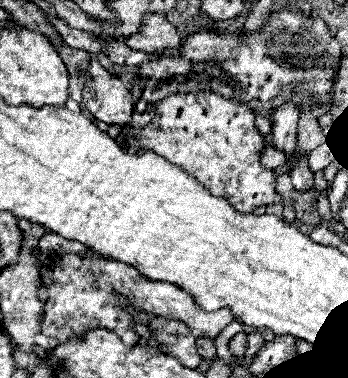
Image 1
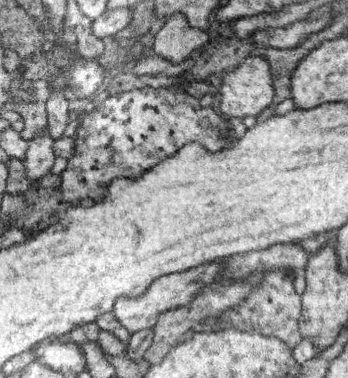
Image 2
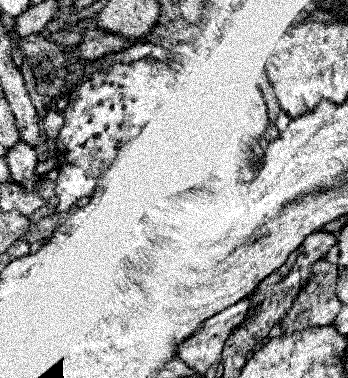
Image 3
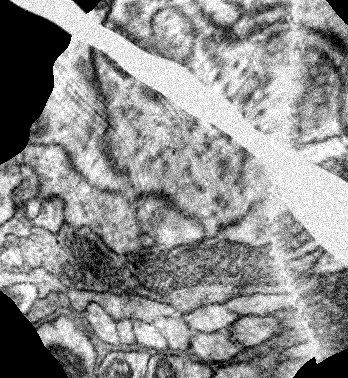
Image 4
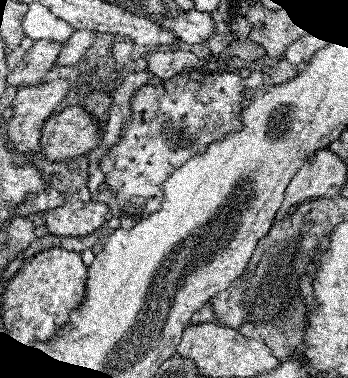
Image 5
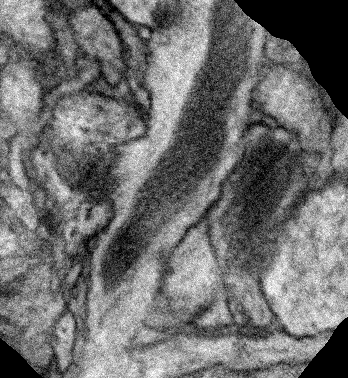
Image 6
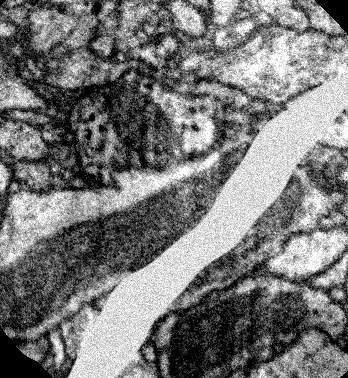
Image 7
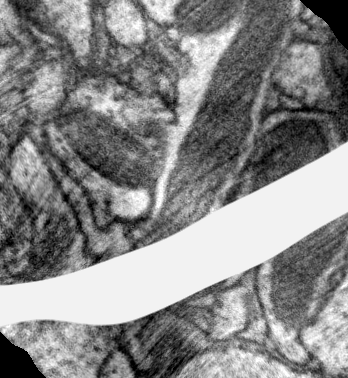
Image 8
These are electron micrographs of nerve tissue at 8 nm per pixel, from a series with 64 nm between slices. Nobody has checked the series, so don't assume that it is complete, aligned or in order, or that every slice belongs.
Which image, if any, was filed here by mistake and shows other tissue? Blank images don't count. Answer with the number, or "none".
4

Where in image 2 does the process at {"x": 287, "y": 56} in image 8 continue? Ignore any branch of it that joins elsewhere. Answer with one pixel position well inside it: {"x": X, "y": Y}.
{"x": 329, "y": 295}

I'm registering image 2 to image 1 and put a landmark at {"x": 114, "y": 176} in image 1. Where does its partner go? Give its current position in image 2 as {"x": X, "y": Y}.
{"x": 236, "y": 173}

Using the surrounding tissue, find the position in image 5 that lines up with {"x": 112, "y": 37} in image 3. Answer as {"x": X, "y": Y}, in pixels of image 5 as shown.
{"x": 89, "y": 127}

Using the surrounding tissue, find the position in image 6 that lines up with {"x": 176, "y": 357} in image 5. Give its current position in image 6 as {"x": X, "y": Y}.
{"x": 272, "y": 65}

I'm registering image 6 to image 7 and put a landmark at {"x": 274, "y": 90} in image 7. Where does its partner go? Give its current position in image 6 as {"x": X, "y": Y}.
{"x": 52, "y": 299}

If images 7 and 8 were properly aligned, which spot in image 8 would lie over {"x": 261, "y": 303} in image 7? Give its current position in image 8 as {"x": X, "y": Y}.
{"x": 281, "y": 280}

